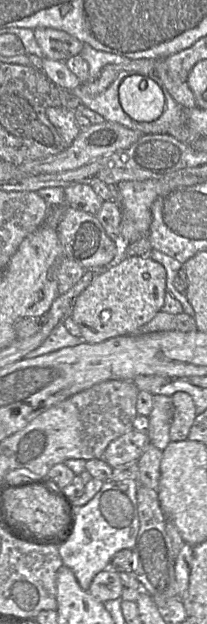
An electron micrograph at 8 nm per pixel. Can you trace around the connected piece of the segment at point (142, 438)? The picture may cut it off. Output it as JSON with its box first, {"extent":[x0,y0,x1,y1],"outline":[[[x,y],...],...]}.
{"extent":[102,428,150,468],"outline":[[[132,428],[109,443],[102,459],[112,468],[128,462],[138,461],[149,444],[150,438],[148,433]]]}

